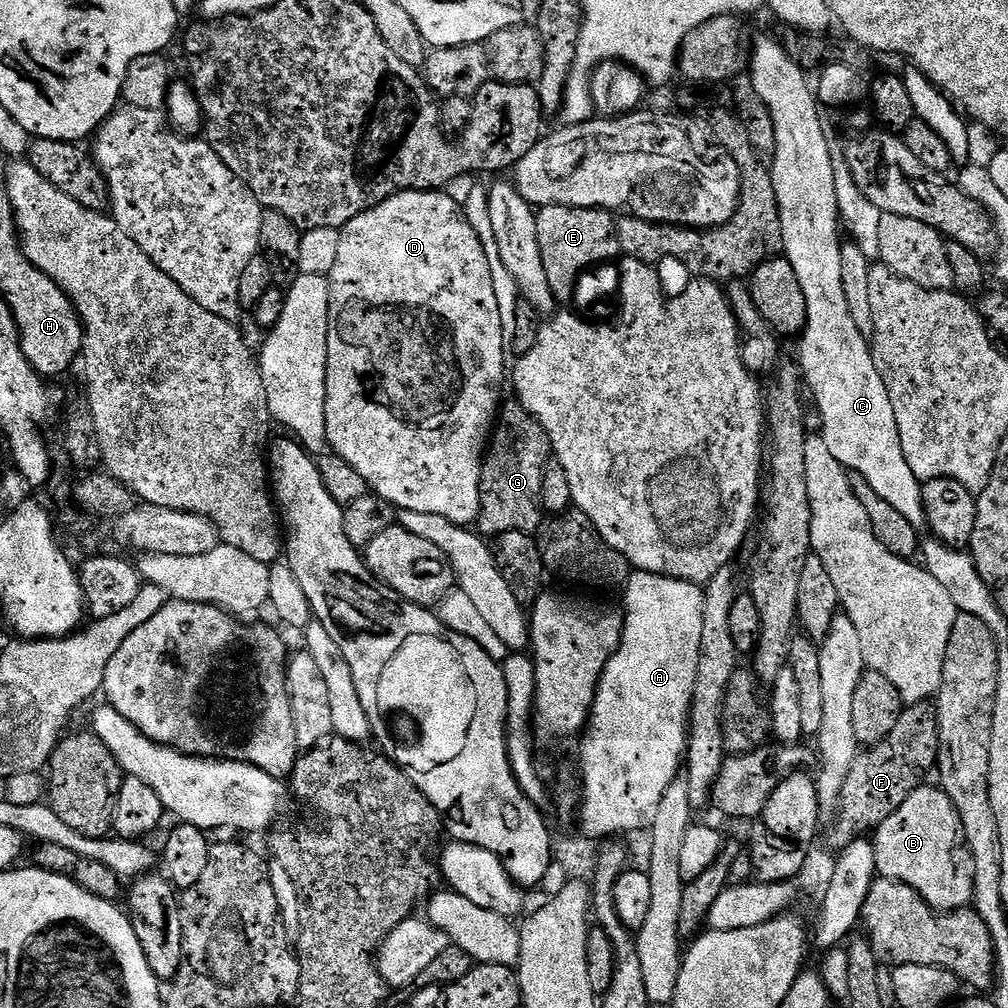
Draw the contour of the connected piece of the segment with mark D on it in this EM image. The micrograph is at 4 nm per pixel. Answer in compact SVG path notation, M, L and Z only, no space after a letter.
M429 190L426 192L400 192L396 196L386 198L378 206L358 214L346 227L340 229L340 241L338 242L338 258L334 262L334 270L328 272L328 357L326 358L326 438L327 447L337 456L346 458L362 478L366 478L369 489L375 495L386 498L393 508L400 512L414 510L418 514L438 514L438 518L446 518L455 524L472 526L480 519L480 475L484 465L484 453L490 443L493 427L498 419L498 413L502 407L500 391L506 388L506 368L504 372L504 352L506 354L506 341L502 334L502 314L498 314L498 297L494 294L494 278L490 278L490 262L486 262L486 250L482 250L482 242L478 234L474 234L474 226L470 226L461 201L455 200L444 190Z

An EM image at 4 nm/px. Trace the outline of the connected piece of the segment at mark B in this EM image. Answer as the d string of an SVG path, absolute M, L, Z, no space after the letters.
M921 786L916 788L886 818L874 832L874 858L876 871L885 880L894 880L905 884L916 891L921 898L937 913L953 912L956 908L967 908L971 905L974 894L974 866L972 852L962 830L962 818L958 818L958 810L954 810L954 802L946 798L946 794L938 786Z

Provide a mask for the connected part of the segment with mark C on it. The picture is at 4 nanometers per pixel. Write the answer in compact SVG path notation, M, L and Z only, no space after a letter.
M760 36L756 40L756 45L751 45L750 48L750 79L754 90L758 90L758 98L762 98L762 102L766 102L766 106L770 110L770 118L774 118L774 135L778 137L778 146L776 153L772 155L770 161L770 171L772 173L772 181L774 182L774 194L778 198L778 206L780 207L780 221L782 222L782 242L784 243L783 259L790 262L790 266L794 266L794 274L798 274L798 286L802 286L802 295L806 297L806 326L802 335L799 337L800 357L798 363L802 373L802 379L806 385L807 391L816 401L814 407L820 413L820 426L826 446L830 446L830 454L834 458L838 458L840 467L848 469L849 473L866 478L866 482L870 482L870 486L874 486L874 490L882 498L886 498L886 502L890 502L890 506L894 506L894 510L898 510L898 514L904 515L909 522L918 530L923 529L926 524L924 514L924 503L922 502L922 494L920 493L921 482L914 474L914 470L910 470L910 465L906 463L906 458L902 454L902 442L898 438L898 425L894 418L894 405L890 403L890 394L886 390L886 382L882 382L882 374L878 374L878 366L874 366L874 358L869 339L859 332L854 324L854 319L850 315L849 303L846 302L845 291L842 290L841 277L841 261L842 254L840 248L842 245L842 223L840 220L840 211L838 210L838 198L834 194L834 166L832 165L832 149L833 145L828 144L828 136L824 133L824 124L820 121L820 112L822 113L821 105L816 99L816 94L813 85L808 84L809 73L801 68L799 64L794 62L794 58L790 58L790 54L786 54L783 43L779 39L771 40L768 36Z

